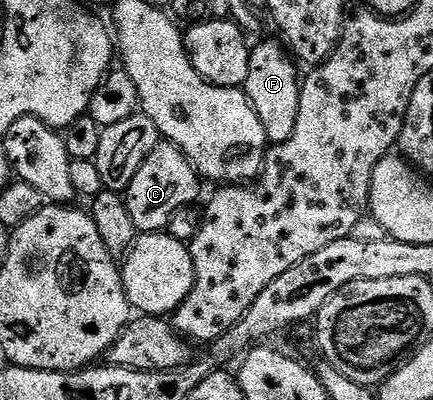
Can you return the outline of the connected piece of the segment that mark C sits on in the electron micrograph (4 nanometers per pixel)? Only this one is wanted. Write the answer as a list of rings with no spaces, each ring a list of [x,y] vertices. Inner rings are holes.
[[[159,141],[156,149],[148,153],[144,165],[132,177],[130,186],[124,192],[128,213],[142,233],[162,233],[167,230],[176,209],[189,207],[198,195],[200,176],[188,156],[175,143]]]

